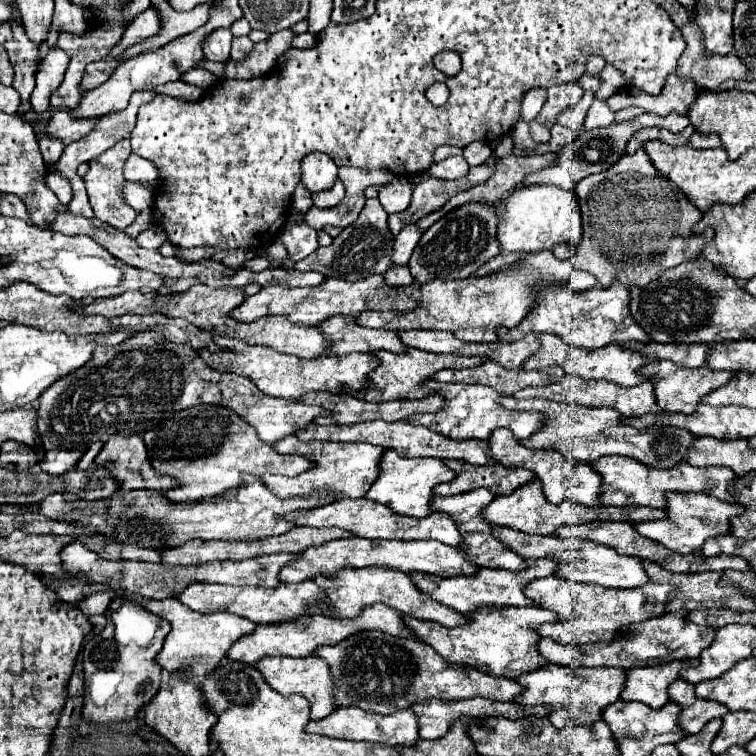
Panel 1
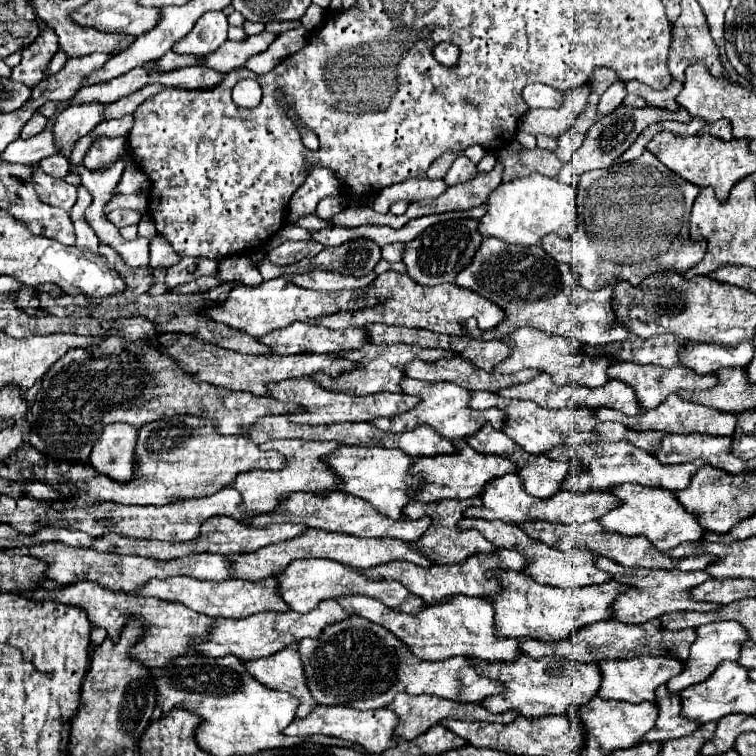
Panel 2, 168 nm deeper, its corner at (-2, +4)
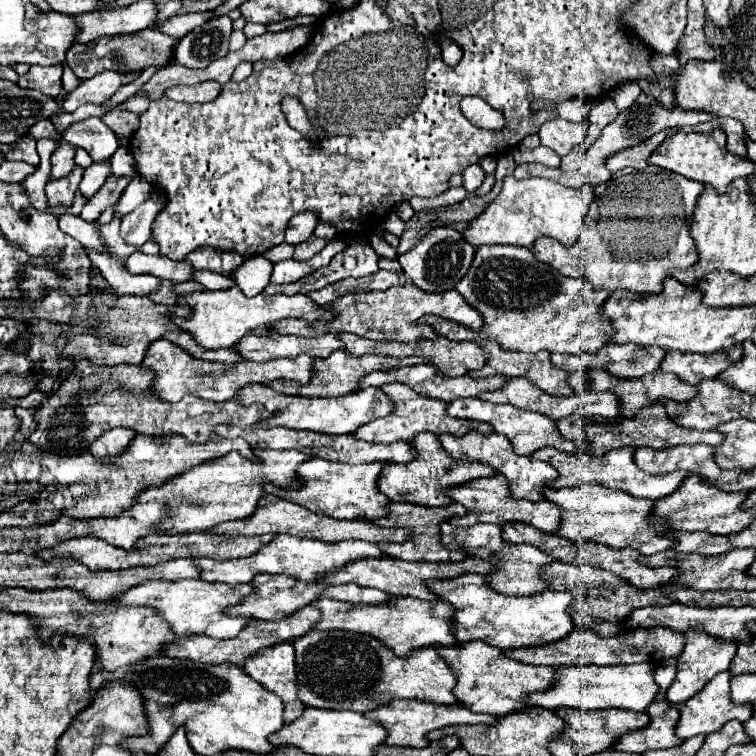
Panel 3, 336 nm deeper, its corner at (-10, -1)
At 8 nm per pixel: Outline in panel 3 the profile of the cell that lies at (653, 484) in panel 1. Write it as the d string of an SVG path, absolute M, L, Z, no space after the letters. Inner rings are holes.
M622 447L622 449L614 449L602 457L596 455L586 455L586 453L576 453L576 455L568 455L568 453L560 453L556 449L542 449L534 455L540 461L548 461L550 465L556 467L556 471L560 473L558 479L554 483L550 483L552 489L562 489L562 487L576 487L576 485L586 485L586 483L598 483L598 485L606 485L612 489L620 489L626 491L634 497L642 497L642 499L652 499L658 501L670 493L674 493L682 481L688 477L688 471L672 471L666 475L650 475L646 471L640 471L638 465L634 463L634 447Z

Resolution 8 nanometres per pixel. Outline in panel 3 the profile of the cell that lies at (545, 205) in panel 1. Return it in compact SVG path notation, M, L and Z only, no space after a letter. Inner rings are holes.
M578 169L564 171L568 175L566 185L556 181L546 181L538 177L530 179L514 179L506 177L500 195L488 205L488 209L470 223L464 231L466 241L474 247L480 245L520 245L532 247L540 237L552 237L560 241L564 247L572 247L582 231L582 221L588 213L588 205L592 203L592 187L588 185L584 191L580 189L584 183Z

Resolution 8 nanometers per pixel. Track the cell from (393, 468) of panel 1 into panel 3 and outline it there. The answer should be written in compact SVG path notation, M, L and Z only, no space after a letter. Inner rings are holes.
M310 459L298 467L298 473L302 479L306 479L306 487L298 491L290 489L278 489L274 485L266 485L268 493L284 497L288 501L294 501L310 511L330 515L334 519L362 519L362 521L374 521L388 515L390 499L378 489L378 479L384 469L384 461L378 463L362 463L362 465L348 465L340 461L326 461L326 459Z

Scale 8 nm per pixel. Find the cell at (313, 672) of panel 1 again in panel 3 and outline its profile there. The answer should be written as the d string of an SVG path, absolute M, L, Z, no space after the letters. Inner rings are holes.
M280 643L278 647L270 647L266 655L258 655L258 659L250 659L244 663L244 671L264 685L268 691L276 693L284 701L284 719L286 723L302 717L306 705L298 699L298 677L294 665L294 647L290 643Z

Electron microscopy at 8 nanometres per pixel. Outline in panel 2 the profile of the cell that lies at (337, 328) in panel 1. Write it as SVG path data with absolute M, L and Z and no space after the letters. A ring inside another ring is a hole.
M294 322L288 328L274 330L258 338L258 342L262 342L264 346L270 346L272 354L278 354L278 356L300 354L300 352L332 354L338 350L362 348L366 340L368 340L368 334L362 328L330 330L324 326L314 326L312 322Z

